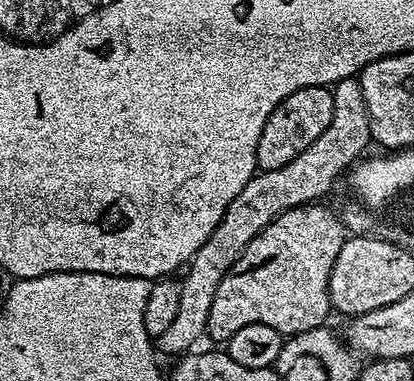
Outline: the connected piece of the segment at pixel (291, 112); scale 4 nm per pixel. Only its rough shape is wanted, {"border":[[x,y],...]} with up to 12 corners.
{"border":[[304,87],[268,115],[258,169],[292,163],[332,123],[332,92]]}

